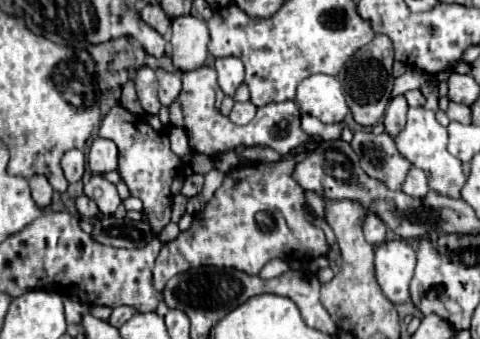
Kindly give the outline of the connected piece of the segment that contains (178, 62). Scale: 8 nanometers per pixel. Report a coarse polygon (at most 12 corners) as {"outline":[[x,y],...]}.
{"outline":[[193,16],[171,20],[173,66],[197,70],[207,58],[209,30]]}

